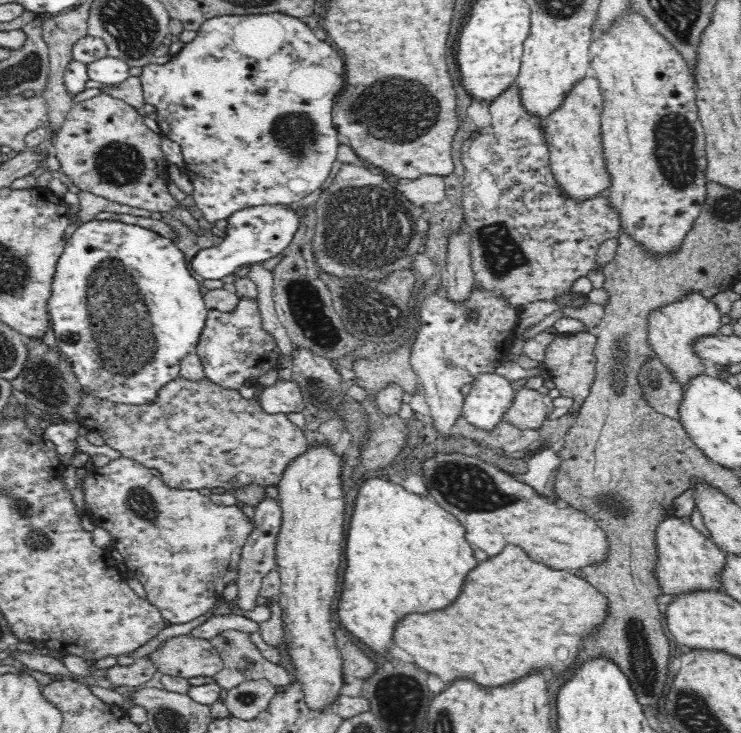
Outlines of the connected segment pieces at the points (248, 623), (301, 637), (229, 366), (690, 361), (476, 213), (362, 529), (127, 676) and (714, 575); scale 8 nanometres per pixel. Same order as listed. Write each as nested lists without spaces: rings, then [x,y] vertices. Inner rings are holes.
[[[229,613],[226,615],[212,615],[207,621],[191,630],[190,635],[196,638],[212,639],[218,634],[222,634],[225,630],[235,630],[245,633],[253,633],[259,631],[258,623],[243,617]]]
[[[321,442],[291,460],[277,484],[282,523],[275,553],[281,580],[283,642],[294,666],[293,680],[302,686],[306,706],[312,711],[335,706],[345,681],[342,655],[333,634],[334,622],[330,620],[344,544],[346,502],[340,479],[343,464],[344,457]]]
[[[240,298],[234,312],[220,312],[219,310],[208,309],[206,322],[195,352],[201,358],[206,377],[214,384],[223,388],[239,391],[244,384],[255,382],[270,370],[278,370],[278,357],[281,355],[278,344],[274,337],[262,329],[260,311],[256,300]]]
[[[700,291],[689,292],[683,299],[657,308],[648,315],[648,338],[653,352],[662,360],[664,367],[668,367],[669,372],[677,378],[685,392],[692,377],[704,374],[704,363],[702,358],[696,356],[692,344],[700,337],[716,335],[722,325],[720,317],[716,305]]]
[[[516,82],[512,83],[505,91],[502,91],[495,99],[489,103],[489,111],[491,114],[491,123],[484,128],[479,129],[476,134],[472,134],[467,143],[463,146],[462,161],[464,165],[463,179],[463,209],[465,216],[465,224],[468,233],[471,235],[471,265],[475,274],[476,284],[480,289],[488,289],[494,292],[494,296],[504,297],[508,301],[510,307],[520,309],[520,307],[528,302],[535,300],[552,300],[563,295],[570,290],[572,284],[580,276],[586,276],[590,270],[595,270],[599,266],[596,262],[599,246],[608,239],[619,236],[620,217],[616,214],[616,209],[612,205],[608,205],[608,194],[603,192],[600,195],[593,196],[591,199],[578,201],[568,198],[564,192],[560,190],[560,185],[556,184],[556,179],[550,169],[549,148],[545,139],[545,132],[542,128],[542,119],[538,119],[524,109],[522,101],[520,101],[520,89]]]
[[[380,477],[368,478],[358,489],[353,509],[346,538],[347,564],[337,608],[338,620],[372,650],[387,656],[388,644],[393,642],[395,624],[400,618],[412,610],[424,614],[446,608],[460,594],[468,571],[479,562],[474,557],[474,547],[466,540],[464,525],[456,516],[444,511],[432,498],[406,491],[402,484]]]
[[[146,656],[135,659],[129,666],[114,665],[108,667],[105,677],[112,686],[140,687],[148,682],[156,671],[157,664]]]
[[[672,516],[657,524],[655,530],[657,565],[655,575],[664,594],[680,595],[685,592],[722,590],[719,574],[725,565],[725,552],[689,521]]]

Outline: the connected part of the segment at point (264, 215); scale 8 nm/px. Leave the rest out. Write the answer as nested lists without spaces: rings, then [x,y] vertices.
[[[262,204],[239,210],[226,220],[227,231],[223,241],[217,246],[200,250],[191,259],[194,272],[206,280],[220,280],[242,266],[263,263],[282,254],[292,242],[300,218],[290,204]]]

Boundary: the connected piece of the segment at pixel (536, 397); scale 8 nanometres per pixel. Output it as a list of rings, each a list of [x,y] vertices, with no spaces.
[[[522,386],[515,391],[514,402],[503,418],[515,428],[540,430],[552,410],[554,404],[550,396]]]

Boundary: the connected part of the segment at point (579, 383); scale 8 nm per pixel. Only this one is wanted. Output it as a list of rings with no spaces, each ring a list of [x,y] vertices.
[[[591,332],[560,333],[548,342],[541,367],[548,379],[552,379],[561,395],[574,401],[570,414],[574,415],[590,394],[596,373],[595,344],[596,335]]]

